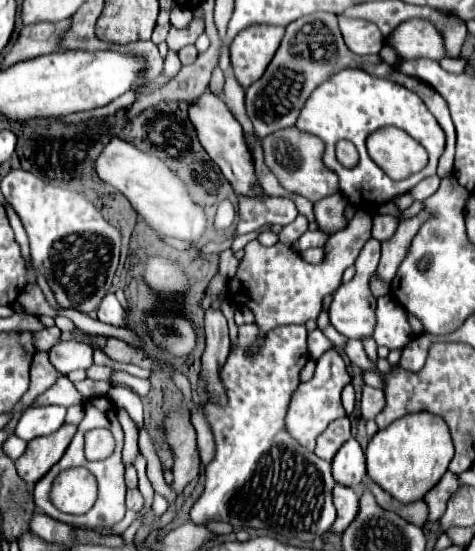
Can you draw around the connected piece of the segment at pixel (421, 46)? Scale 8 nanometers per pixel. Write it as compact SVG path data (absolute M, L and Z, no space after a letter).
M427 19L403 21L389 35L387 43L405 61L415 61L415 59L441 61L443 57L447 57L445 55L445 45L443 45L443 35Z

